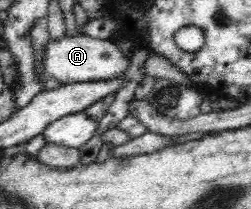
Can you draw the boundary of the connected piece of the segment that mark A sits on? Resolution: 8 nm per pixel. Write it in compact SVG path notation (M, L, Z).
M64 35L60 39L48 39L42 51L42 72L44 77L52 78L60 85L90 81L104 81L120 75L129 68L129 58L124 56L113 39L103 40L78 35Z

